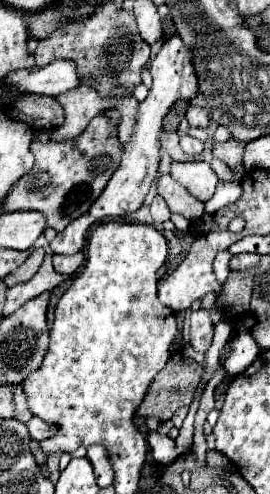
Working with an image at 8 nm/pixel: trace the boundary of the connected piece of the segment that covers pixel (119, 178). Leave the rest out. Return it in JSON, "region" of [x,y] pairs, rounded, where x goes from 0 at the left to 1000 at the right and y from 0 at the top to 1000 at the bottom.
{"region":[[[656,67],[604,87],[596,103],[567,119],[559,152],[567,152],[567,172],[537,204],[522,204],[507,217],[507,249],[500,249],[485,285],[448,289],[456,318],[448,318],[441,342],[411,358],[411,370],[396,370],[381,395],[367,395],[367,403],[337,415],[337,427],[278,443],[278,451],[263,451],[263,460],[248,460],[241,468],[211,472],[211,480],[189,488],[189,504],[204,512],[233,512],[233,516],[293,512],[315,496],[315,476],[337,455],[381,447],[389,439],[456,439],[522,423],[559,374],[589,362],[589,326],[596,326],[589,277],[604,265],[604,241],[626,229],[626,221],[648,213],[648,204],[663,200],[707,204],[715,196],[730,196],[730,152],[715,140],[707,99],[670,83]]]}

